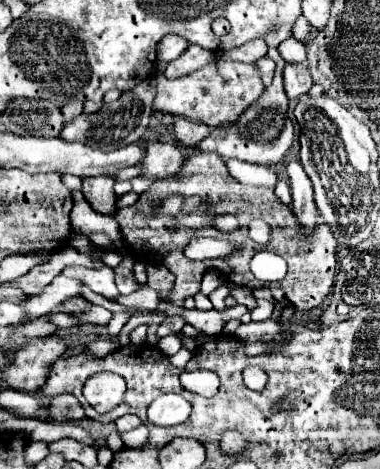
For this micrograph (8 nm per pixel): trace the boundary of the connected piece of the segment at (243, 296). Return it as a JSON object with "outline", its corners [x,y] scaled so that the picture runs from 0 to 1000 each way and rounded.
{"outline":[[[616,614],[616,618],[605,623],[605,631],[611,631],[626,648],[647,652],[647,657],[653,657],[653,665],[658,665],[658,661],[668,661],[668,652],[674,652],[674,635],[663,631],[663,623],[658,623],[653,614]]]}

